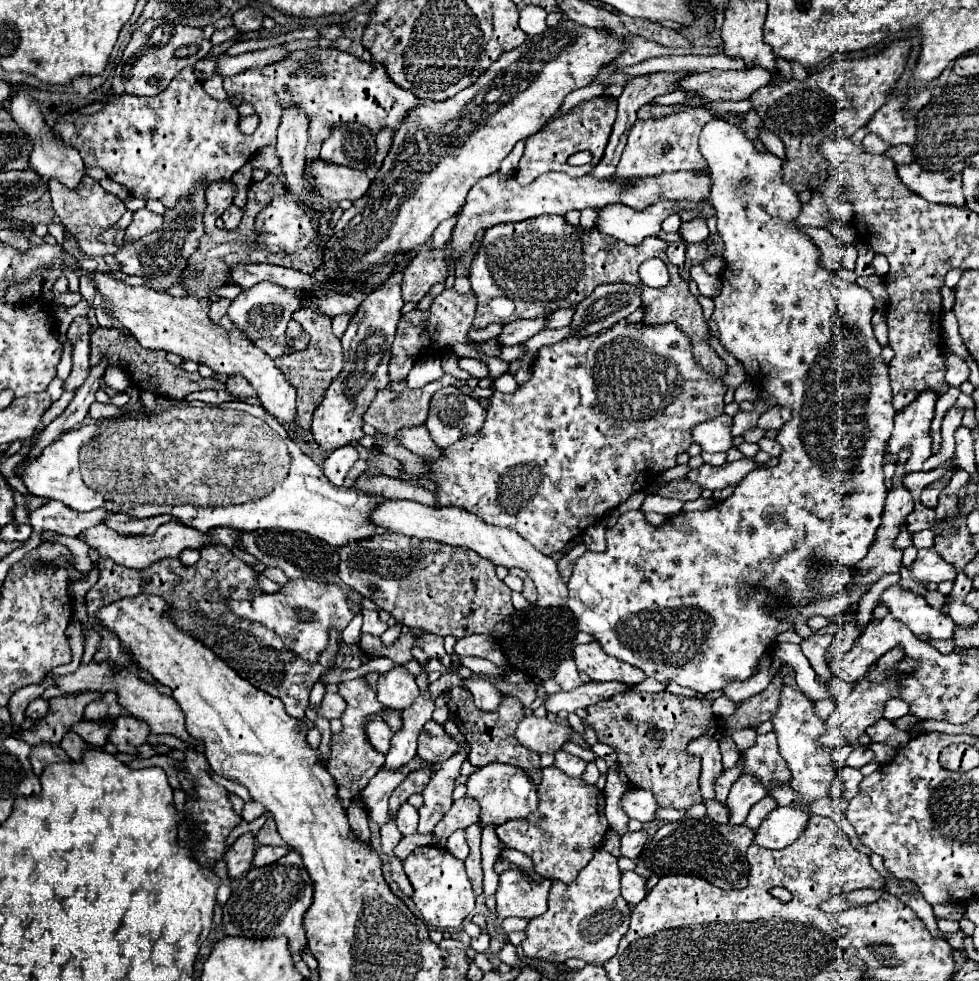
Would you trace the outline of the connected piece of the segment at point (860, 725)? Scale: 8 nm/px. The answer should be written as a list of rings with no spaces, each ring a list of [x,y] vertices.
[[[890,676],[884,684],[874,684],[870,680],[860,680],[854,690],[850,692],[850,696],[844,702],[838,702],[834,714],[828,718],[828,732],[820,738],[820,742],[824,746],[830,748],[838,748],[844,744],[856,744],[858,736],[872,726],[874,722],[878,722],[882,718],[884,712],[884,702],[888,698],[896,698],[898,696],[898,686],[896,686],[896,676]]]

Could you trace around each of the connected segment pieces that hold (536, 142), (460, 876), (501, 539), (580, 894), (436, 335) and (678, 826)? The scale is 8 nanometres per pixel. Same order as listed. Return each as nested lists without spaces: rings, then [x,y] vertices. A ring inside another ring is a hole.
[[[598,96],[592,98],[588,102],[578,104],[576,108],[572,108],[568,114],[552,120],[548,126],[544,126],[540,132],[536,132],[534,136],[530,136],[526,140],[526,148],[524,148],[524,156],[520,160],[520,168],[516,172],[516,180],[520,184],[530,184],[534,178],[538,178],[544,172],[566,172],[572,178],[580,178],[590,174],[590,170],[600,162],[600,158],[604,156],[604,148],[612,130],[616,118],[616,100],[608,98],[608,96]],[[580,150],[588,150],[592,152],[592,162],[590,166],[580,166],[580,168],[570,168],[566,164],[568,156]]]
[[[420,846],[404,860],[404,870],[414,886],[412,900],[426,924],[432,924],[440,930],[458,928],[464,922],[464,918],[474,910],[476,896],[466,876],[464,862],[454,858],[448,850],[438,846]]]
[[[386,500],[370,512],[370,522],[378,528],[384,528],[384,532],[396,532],[396,534],[404,534],[404,536],[420,538],[420,540],[430,538],[450,546],[468,546],[480,556],[492,560],[496,566],[526,570],[536,584],[536,590],[538,590],[536,606],[540,608],[560,608],[560,606],[566,606],[568,602],[566,582],[562,574],[558,572],[558,564],[552,556],[544,556],[540,550],[532,548],[532,544],[528,544],[518,532],[512,532],[510,528],[484,524],[478,516],[472,516],[464,508],[456,508],[456,506],[432,508],[414,500]]]
[[[596,850],[586,868],[580,870],[572,884],[552,882],[548,896],[548,912],[538,922],[528,922],[522,950],[528,958],[542,958],[550,962],[564,962],[568,958],[582,958],[588,964],[604,964],[616,954],[620,938],[626,934],[630,922],[630,908],[620,896],[620,868],[616,858],[606,850]]]
[[[446,288],[428,310],[412,310],[400,318],[396,340],[392,344],[392,358],[390,358],[390,380],[402,380],[408,376],[412,364],[422,356],[434,350],[442,350],[444,346],[452,346],[456,342],[468,342],[466,332],[470,330],[470,320],[476,312],[476,298],[474,294],[458,294],[454,288]]]
[[[678,820],[664,824],[656,830],[654,838],[646,842],[638,864],[636,874],[650,876],[668,876],[668,874],[692,874],[710,880],[712,884],[726,888],[736,884],[736,888],[744,888],[748,884],[748,860],[746,850],[754,840],[754,830],[748,826],[732,826],[732,824],[714,824],[710,820]]]

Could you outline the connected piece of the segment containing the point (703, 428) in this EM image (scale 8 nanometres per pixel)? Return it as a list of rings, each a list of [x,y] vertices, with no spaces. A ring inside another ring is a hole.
[[[722,414],[716,420],[696,424],[696,428],[692,428],[692,440],[702,448],[702,452],[726,452],[732,448],[730,426],[732,418]]]

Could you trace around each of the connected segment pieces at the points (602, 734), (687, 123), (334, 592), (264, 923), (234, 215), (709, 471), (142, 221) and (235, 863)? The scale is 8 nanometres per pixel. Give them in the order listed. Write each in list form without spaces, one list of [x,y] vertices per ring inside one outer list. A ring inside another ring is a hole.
[[[622,692],[588,708],[584,724],[592,726],[598,742],[608,744],[618,754],[618,766],[628,776],[630,784],[650,790],[658,806],[686,810],[694,802],[702,802],[698,756],[688,756],[686,744],[706,732],[712,718],[712,702],[698,698],[682,698],[668,692]]]
[[[688,94],[686,104],[690,104],[690,108],[678,114],[670,114],[658,120],[636,120],[636,124],[630,130],[622,158],[616,166],[618,176],[640,178],[640,176],[658,176],[662,172],[672,172],[672,170],[704,168],[704,156],[696,148],[696,142],[700,130],[704,128],[704,122],[710,122],[714,116],[702,108],[702,98],[696,94]]]
[[[288,580],[278,592],[274,594],[260,594],[252,600],[226,600],[228,606],[232,608],[232,612],[236,616],[244,616],[252,622],[260,622],[266,628],[274,630],[282,640],[284,646],[290,648],[290,652],[294,652],[296,656],[300,656],[302,660],[308,660],[310,664],[314,664],[314,660],[318,660],[320,652],[328,646],[328,636],[330,630],[336,628],[338,632],[342,632],[350,620],[354,618],[354,612],[348,604],[346,592],[342,586],[338,584],[320,584],[314,580]],[[300,612],[312,612],[310,620],[300,620]]]
[[[290,850],[278,862],[268,864],[266,868],[252,868],[246,876],[242,876],[238,888],[232,892],[228,902],[224,904],[222,928],[228,936],[244,936],[244,938],[288,938],[288,950],[292,954],[302,952],[308,944],[304,932],[304,912],[308,912],[314,896],[314,884],[304,868],[302,856],[296,850]]]
[[[232,204],[232,206],[230,206],[230,208],[228,208],[224,214],[222,214],[222,220],[224,220],[226,230],[234,230],[234,228],[240,224],[242,216],[244,216],[244,210]]]
[[[742,458],[738,462],[730,462],[730,464],[722,464],[722,466],[710,466],[710,464],[702,464],[700,468],[694,468],[686,474],[686,480],[700,484],[702,488],[708,490],[718,490],[718,488],[726,488],[730,484],[738,484],[748,472],[756,470],[760,464],[754,464],[748,458]]]
[[[146,208],[136,210],[132,224],[124,230],[124,240],[140,240],[140,236],[146,236],[148,232],[156,232],[156,228],[160,228],[162,218]]]
[[[242,834],[226,852],[224,862],[226,862],[226,870],[230,878],[240,878],[244,872],[250,870],[252,866],[252,858],[254,858],[254,850],[256,850],[256,838],[254,834]]]

